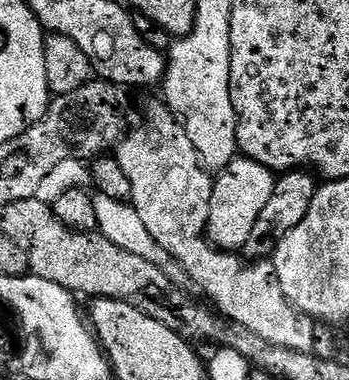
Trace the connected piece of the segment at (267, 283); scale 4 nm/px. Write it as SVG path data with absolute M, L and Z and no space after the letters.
M164 100L146 103L145 133L133 131L122 137L115 146L115 156L127 179L131 179L131 205L143 219L143 227L209 297L212 306L226 320L247 327L269 343L312 353L316 322L298 312L284 295L272 260L252 260L243 265L236 252L222 251L207 239L215 181L195 151L184 124Z

